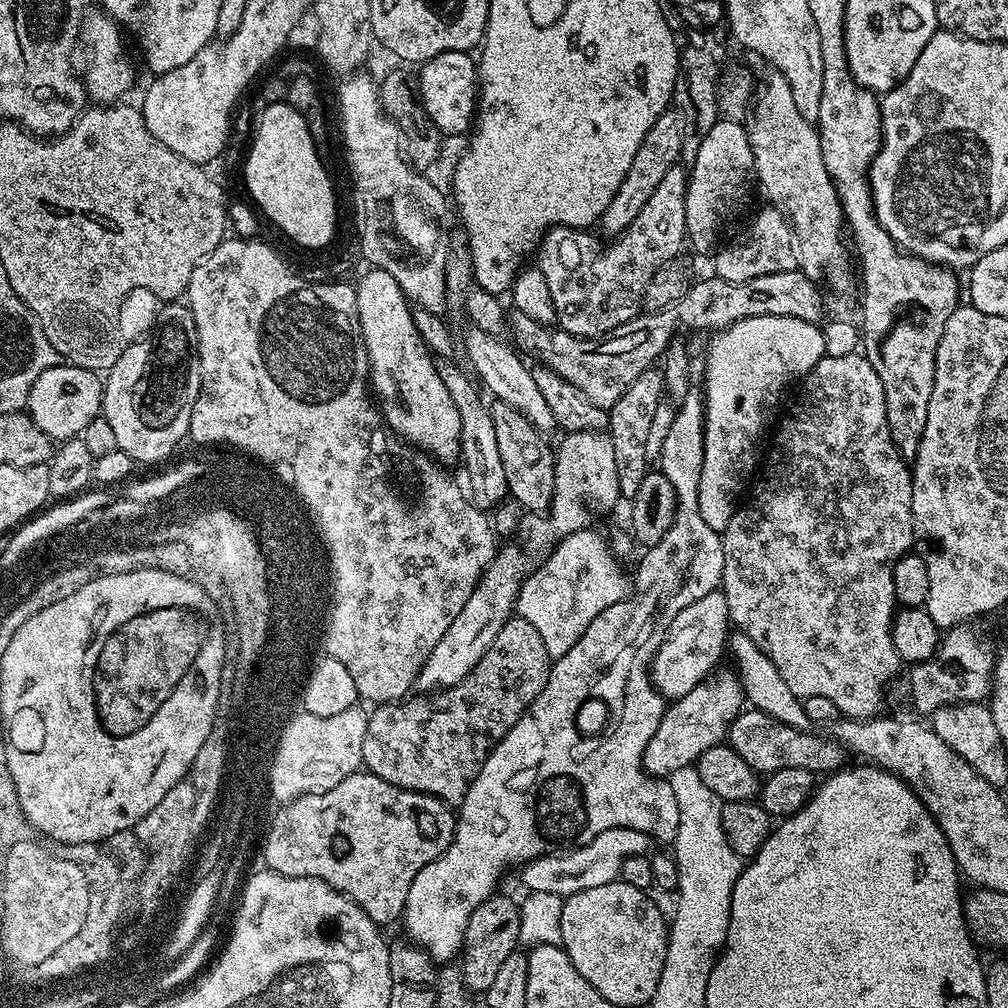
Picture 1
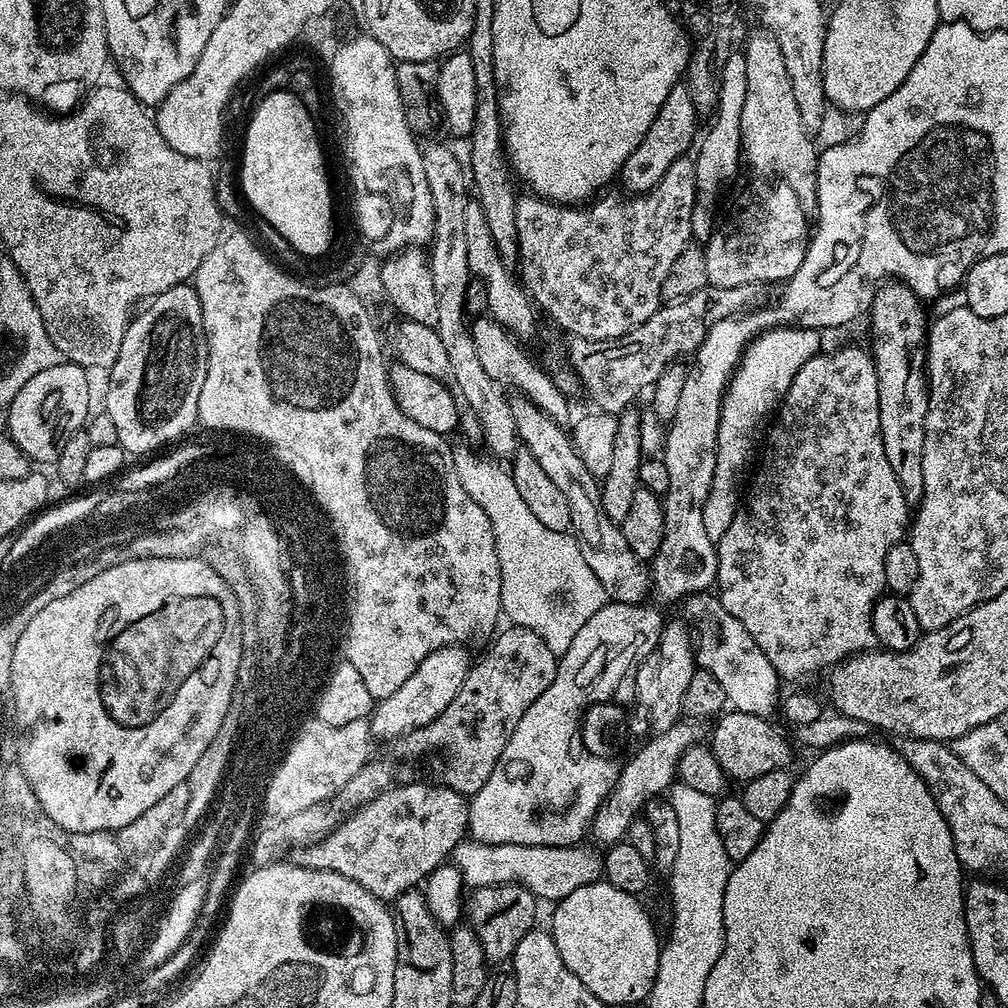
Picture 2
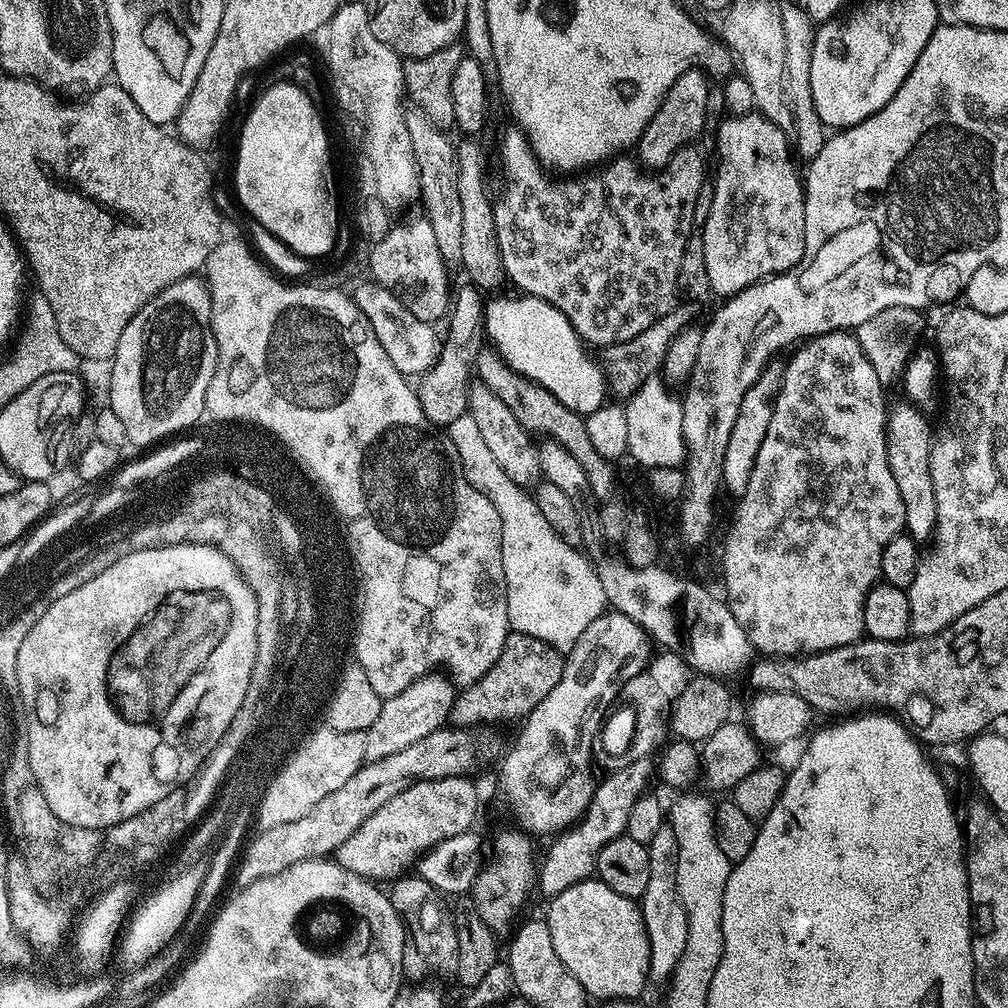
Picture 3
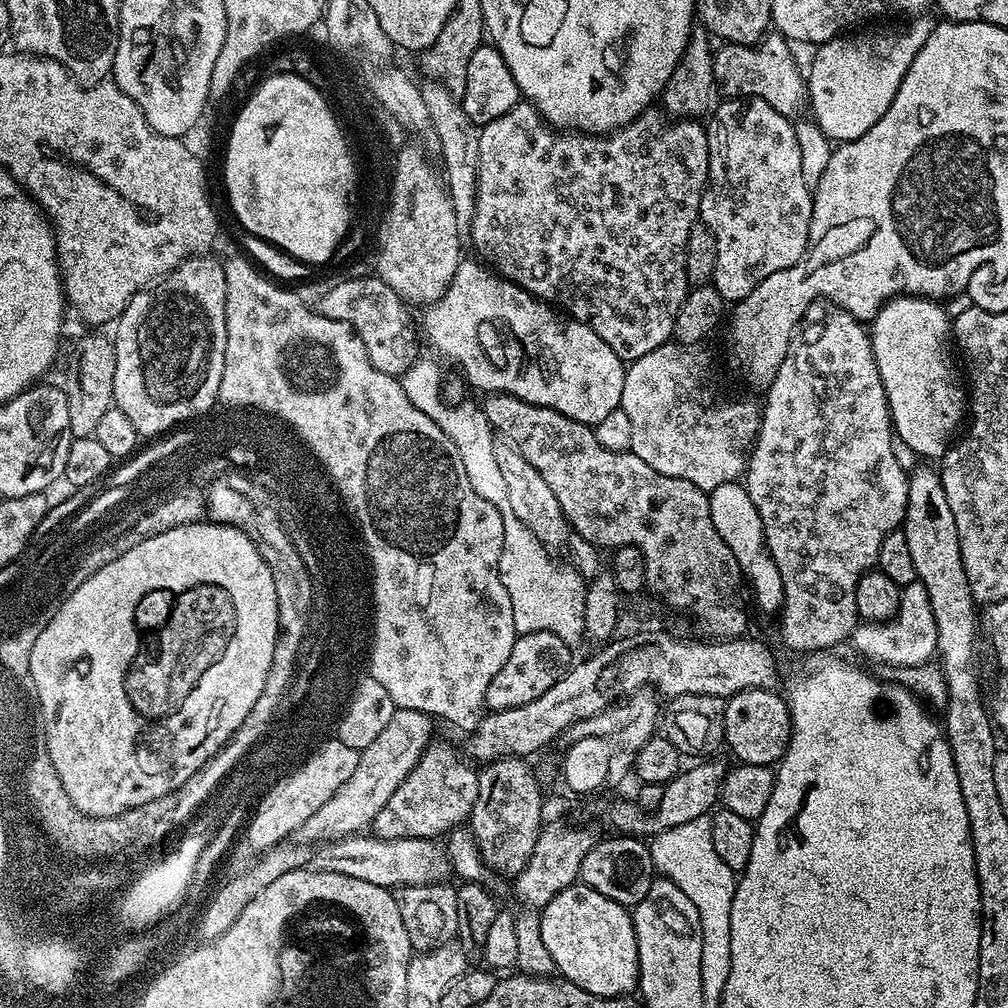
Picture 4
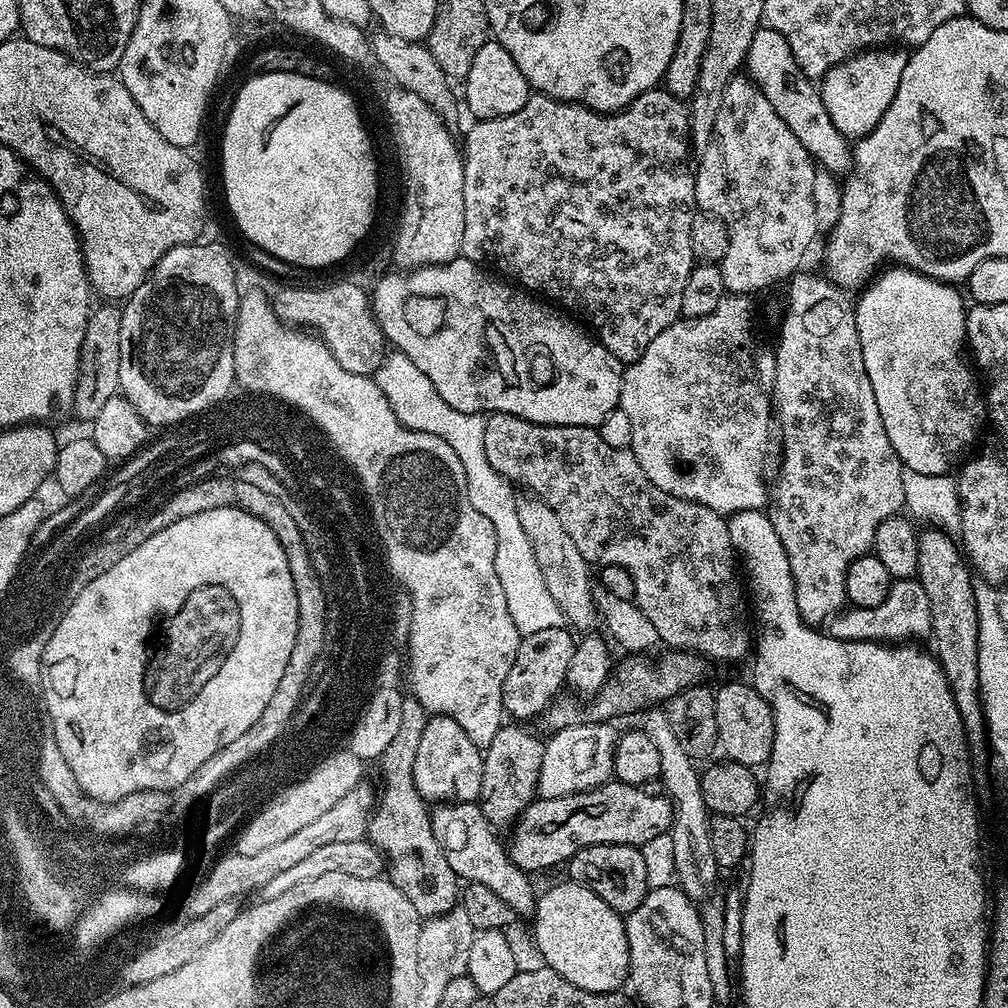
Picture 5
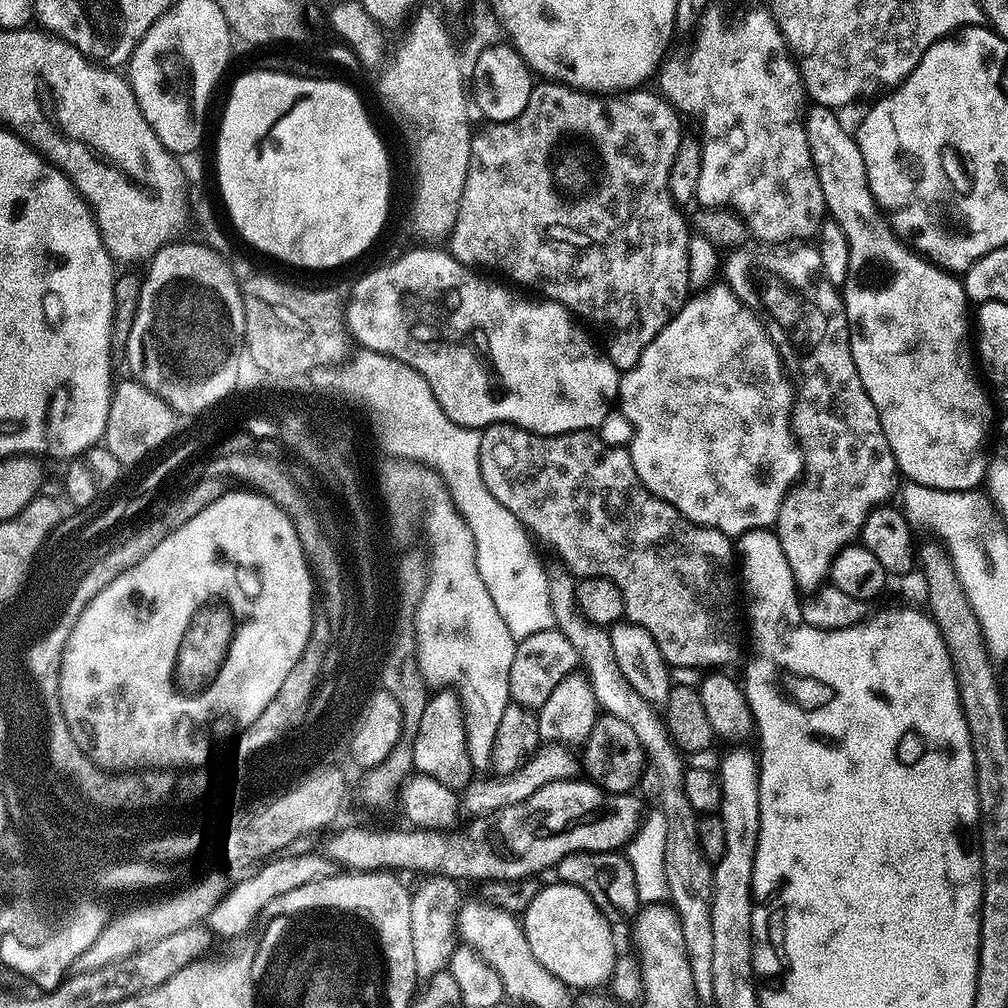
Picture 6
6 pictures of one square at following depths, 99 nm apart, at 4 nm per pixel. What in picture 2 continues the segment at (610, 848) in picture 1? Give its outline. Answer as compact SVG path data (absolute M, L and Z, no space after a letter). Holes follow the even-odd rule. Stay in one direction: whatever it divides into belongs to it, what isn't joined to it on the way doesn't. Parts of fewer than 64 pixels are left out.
M462 842L454 853L460 879L469 889L489 888L491 884L523 884L540 900L559 902L582 886L597 883L602 876L602 856L583 843L567 848L533 844L481 844Z

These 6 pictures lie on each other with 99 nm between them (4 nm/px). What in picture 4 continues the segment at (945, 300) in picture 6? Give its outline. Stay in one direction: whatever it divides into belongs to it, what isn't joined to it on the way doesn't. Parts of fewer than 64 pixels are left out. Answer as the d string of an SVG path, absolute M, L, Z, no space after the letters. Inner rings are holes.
M772 30L757 44L725 43L724 49L715 53L712 61L712 73L716 75L716 84L728 98L755 98L764 100L778 114L796 118L805 111L808 104L808 81L802 71L802 64L796 61L792 53L793 45L779 32ZM897 296L881 306L876 317L870 321L874 362L886 390L894 435L902 438L902 442L910 446L913 454L920 458L925 456L928 459L925 461L928 462L936 462L943 457L950 442L957 439L966 420L966 388L962 383L962 372L957 361L954 356L952 361L952 356L948 353L952 320L944 313L944 307L943 303L922 296Z

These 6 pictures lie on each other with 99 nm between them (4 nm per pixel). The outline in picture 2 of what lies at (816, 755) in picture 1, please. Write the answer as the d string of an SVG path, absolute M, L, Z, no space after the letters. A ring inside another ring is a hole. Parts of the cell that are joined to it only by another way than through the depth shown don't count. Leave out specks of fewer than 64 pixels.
M728 710L716 721L718 722L712 732L710 747L722 770L733 781L747 782L758 778L758 774L770 774L770 770L788 768L791 765L792 748L788 745L787 738L772 725L771 719Z

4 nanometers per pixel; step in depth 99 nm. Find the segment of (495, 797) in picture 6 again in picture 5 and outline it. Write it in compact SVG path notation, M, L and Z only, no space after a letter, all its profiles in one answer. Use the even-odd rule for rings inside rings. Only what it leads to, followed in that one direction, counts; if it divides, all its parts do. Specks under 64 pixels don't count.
M587 722L564 727L553 733L546 741L542 756L542 767L539 770L539 786L537 793L541 799L566 797L572 793L587 792L591 788L607 784L613 777L613 756L619 740L619 729L613 723L601 722L591 725Z

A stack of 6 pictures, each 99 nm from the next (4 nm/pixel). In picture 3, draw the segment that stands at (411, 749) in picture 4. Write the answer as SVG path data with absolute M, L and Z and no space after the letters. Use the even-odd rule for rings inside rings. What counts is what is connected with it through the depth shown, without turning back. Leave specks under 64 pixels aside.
M440 674L423 676L402 694L387 697L381 703L378 718L365 733L365 761L376 763L436 732L449 721L455 699L455 685Z

